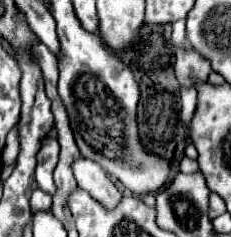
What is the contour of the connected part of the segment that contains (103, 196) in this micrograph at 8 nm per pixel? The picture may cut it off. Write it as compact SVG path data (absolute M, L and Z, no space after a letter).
M79 157L77 161L73 161L71 169L73 169L73 175L77 179L79 189L91 193L101 205L113 209L119 203L121 193L111 183L111 179L101 169L101 165L97 165L95 161L89 161L85 157Z

